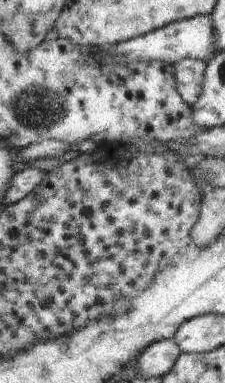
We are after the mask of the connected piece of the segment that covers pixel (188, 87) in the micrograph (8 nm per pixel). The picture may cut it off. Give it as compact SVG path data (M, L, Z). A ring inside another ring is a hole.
M184 59L173 65L178 92L191 106L200 98L206 65L198 59Z

